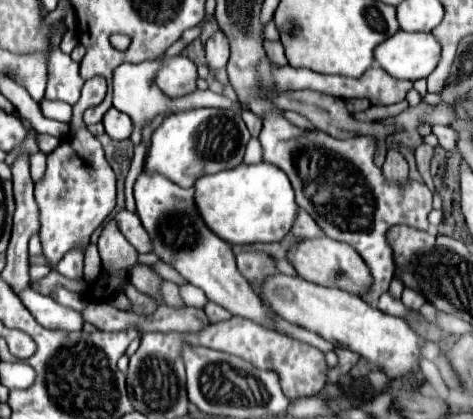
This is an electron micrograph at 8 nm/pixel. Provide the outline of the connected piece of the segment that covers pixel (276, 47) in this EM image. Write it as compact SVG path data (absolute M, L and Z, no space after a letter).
M265 40L265 50L267 50L267 56L271 58L273 64L277 64L277 66L287 64L285 54L283 54L283 44L279 40Z

